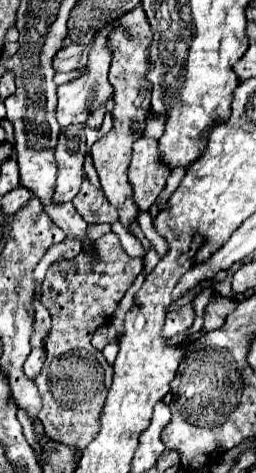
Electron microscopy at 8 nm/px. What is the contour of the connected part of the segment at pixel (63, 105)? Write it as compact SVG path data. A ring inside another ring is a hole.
M109 27L101 29L95 37L95 43L89 51L89 61L87 61L87 75L79 77L79 79L73 79L61 87L57 87L57 121L59 125L65 129L69 125L75 125L75 123L85 123L89 113L93 113L101 103L105 103L109 97L111 97L111 83L107 79L107 73L109 73L109 63L111 63L111 51L107 49L105 41L107 41L107 33L109 33Z

